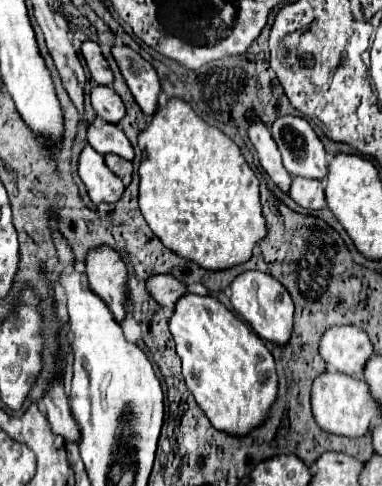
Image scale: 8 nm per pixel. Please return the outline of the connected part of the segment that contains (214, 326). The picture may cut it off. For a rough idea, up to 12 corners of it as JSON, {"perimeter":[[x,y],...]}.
{"perimeter":[[185,294],[169,330],[213,428],[259,428],[275,360],[219,300]]}

